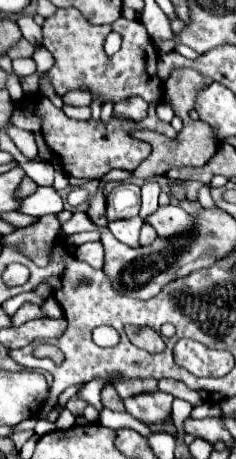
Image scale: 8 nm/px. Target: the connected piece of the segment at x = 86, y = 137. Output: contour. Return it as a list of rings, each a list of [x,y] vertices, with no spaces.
[[[39,98],[37,100],[37,116],[41,120],[41,134],[47,142],[47,146],[61,156],[63,160],[63,170],[67,176],[75,176],[75,178],[85,178],[85,180],[93,180],[93,178],[101,178],[105,172],[109,172],[111,168],[125,168],[125,170],[135,170],[151,152],[151,144],[137,140],[131,136],[133,130],[153,130],[153,132],[161,132],[169,138],[177,136],[177,132],[171,128],[171,124],[161,122],[155,116],[155,106],[149,106],[149,116],[141,122],[131,122],[131,120],[121,120],[121,118],[111,118],[109,124],[103,122],[79,122],[79,120],[71,120],[65,116],[65,112],[57,106],[53,106],[49,102],[49,98]]]

